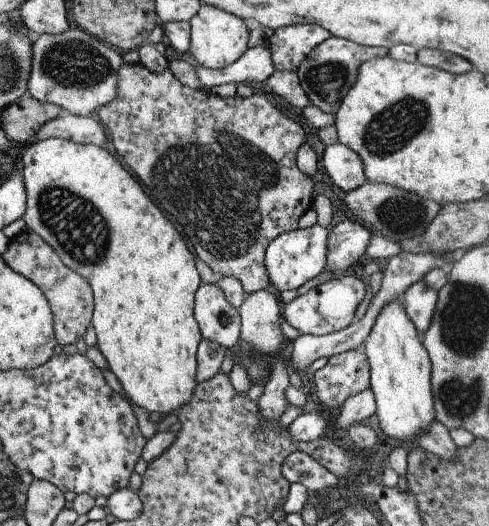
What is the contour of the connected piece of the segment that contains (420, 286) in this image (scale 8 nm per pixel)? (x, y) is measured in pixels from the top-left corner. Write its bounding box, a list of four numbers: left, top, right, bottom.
[400,282,437,335]

